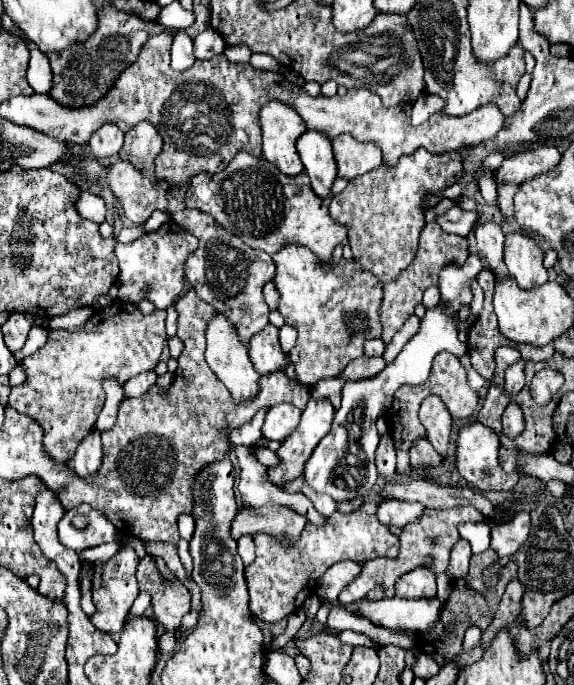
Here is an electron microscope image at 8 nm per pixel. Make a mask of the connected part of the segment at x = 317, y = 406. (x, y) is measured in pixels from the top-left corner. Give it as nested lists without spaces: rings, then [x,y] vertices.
[[[310,399],[302,411],[300,425],[296,431],[282,441],[278,455],[282,459],[280,467],[268,469],[268,479],[274,485],[282,481],[292,481],[304,473],[304,463],[310,459],[312,451],[324,435],[328,435],[336,409],[330,399]]]

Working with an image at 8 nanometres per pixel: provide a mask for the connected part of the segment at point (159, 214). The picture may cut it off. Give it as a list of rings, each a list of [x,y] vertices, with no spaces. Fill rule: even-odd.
[[[154,211],[152,215],[150,215],[150,219],[144,223],[144,229],[150,233],[150,231],[156,231],[158,227],[162,227],[164,223],[168,221],[168,215],[164,213],[164,211]]]

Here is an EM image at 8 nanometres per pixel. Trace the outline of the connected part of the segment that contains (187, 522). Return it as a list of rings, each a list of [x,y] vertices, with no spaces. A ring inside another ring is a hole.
[[[184,513],[184,515],[180,515],[180,519],[178,519],[178,529],[180,529],[180,537],[182,539],[186,539],[186,541],[190,541],[192,539],[192,531],[194,531],[194,519],[192,519],[192,515],[188,513]]]

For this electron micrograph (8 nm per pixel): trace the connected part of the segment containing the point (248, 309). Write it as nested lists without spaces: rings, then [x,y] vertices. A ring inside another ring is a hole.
[[[182,209],[172,213],[172,219],[188,233],[200,239],[200,247],[186,261],[186,279],[192,283],[200,299],[212,303],[236,327],[242,343],[250,343],[256,331],[268,325],[270,309],[262,297],[262,287],[272,281],[276,265],[264,251],[248,247],[242,239],[222,229],[210,215],[196,209]]]

